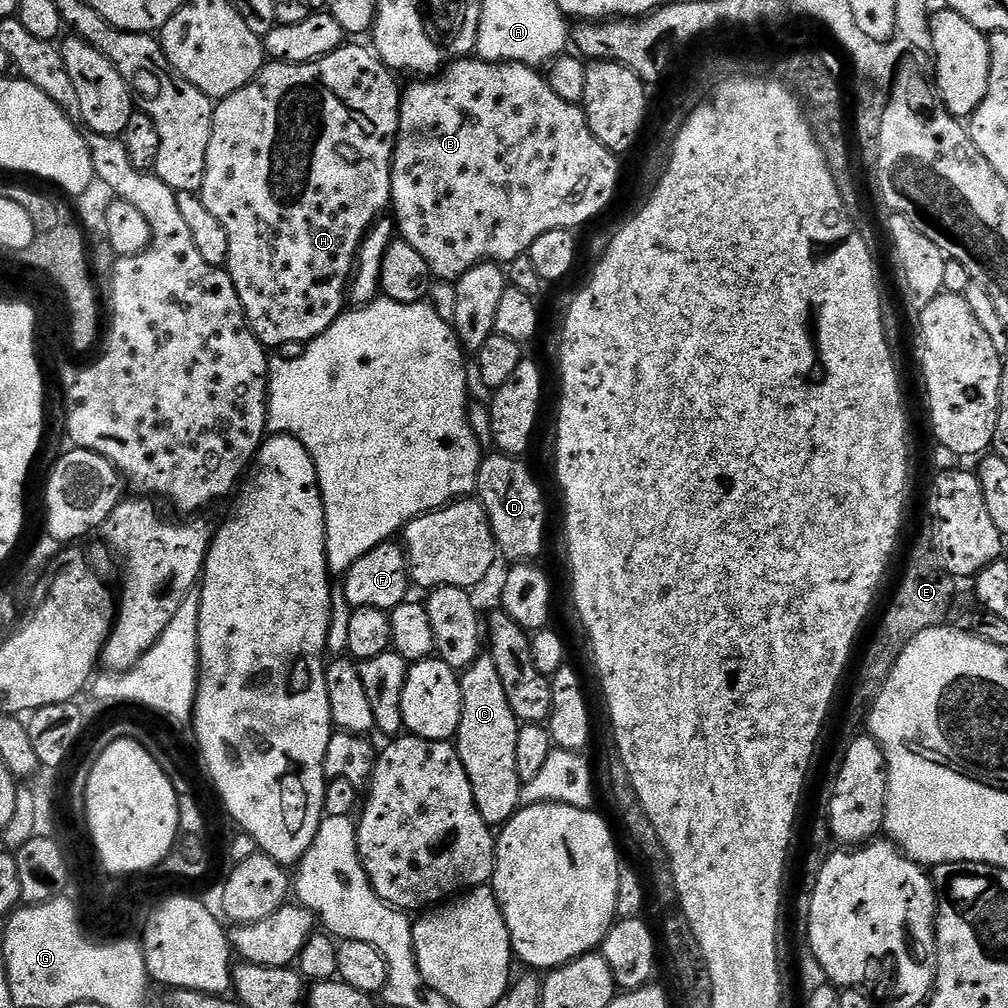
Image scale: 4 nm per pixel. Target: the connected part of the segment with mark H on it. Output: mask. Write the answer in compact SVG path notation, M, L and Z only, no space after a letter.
M345 43L344 47L309 64L265 63L262 71L249 84L219 101L212 109L204 185L198 195L206 210L210 210L210 214L214 214L218 222L222 222L222 230L226 230L226 238L230 241L226 271L234 282L234 290L238 290L238 298L242 302L244 316L252 333L268 350L280 348L283 344L304 346L308 341L316 340L323 332L330 330L332 323L346 310L364 237L373 224L387 213L384 211L389 211L392 202L392 155L396 149L396 135L400 125L402 88L401 85L396 85L397 77L389 72L371 47L359 48L356 44L359 43Z

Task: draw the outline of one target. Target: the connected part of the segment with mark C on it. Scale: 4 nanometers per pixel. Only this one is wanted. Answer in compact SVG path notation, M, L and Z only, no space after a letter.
M481 654L469 668L459 673L459 677L462 718L454 737L456 753L462 758L466 778L470 778L478 814L482 814L490 826L503 826L522 807L517 761L518 734L522 725L514 710L510 710L506 686L502 686L502 677L498 675L492 656Z

